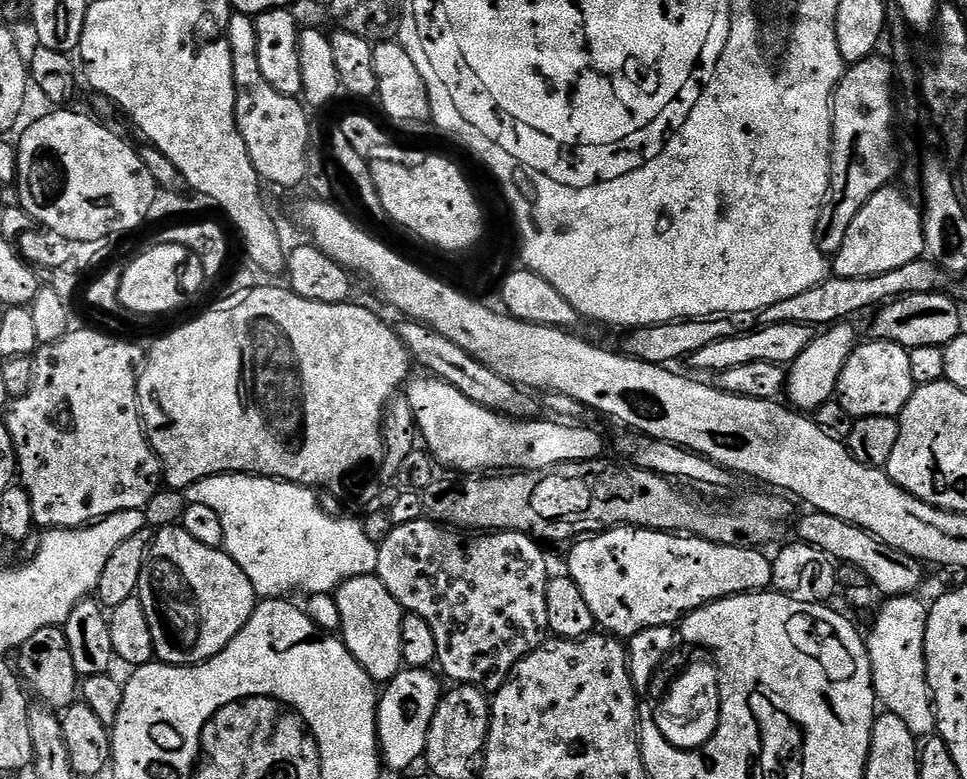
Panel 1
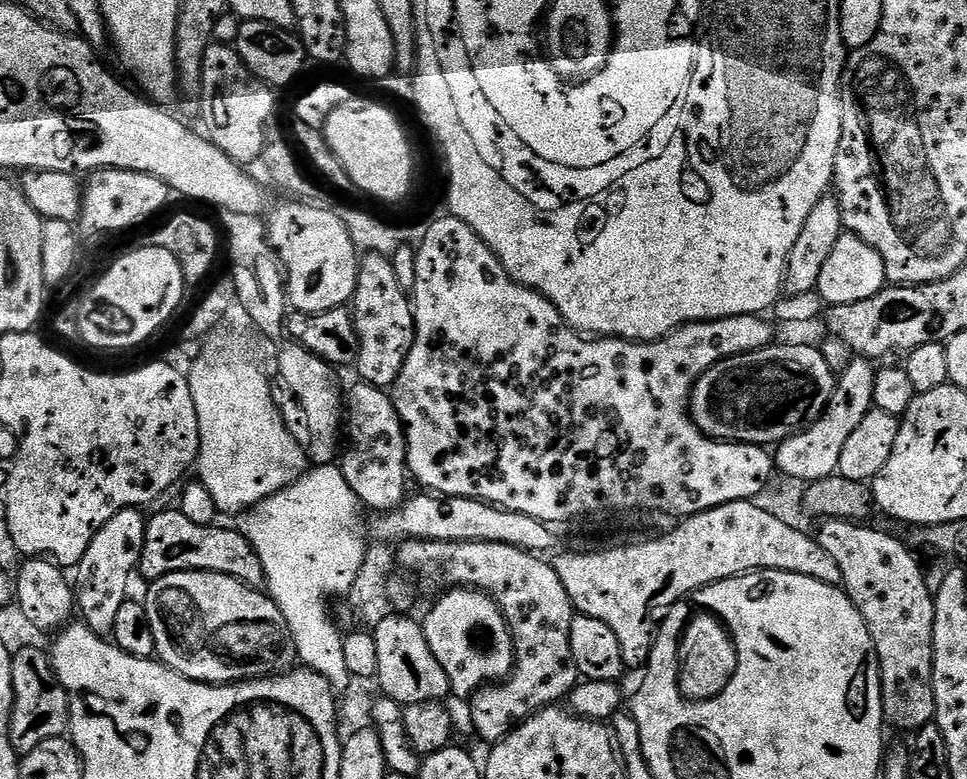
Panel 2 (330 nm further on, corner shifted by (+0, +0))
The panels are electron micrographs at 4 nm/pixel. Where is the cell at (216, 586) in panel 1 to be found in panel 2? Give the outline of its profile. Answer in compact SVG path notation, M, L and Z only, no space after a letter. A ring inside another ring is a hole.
M175 572L151 581L148 593L142 596L146 618L150 618L150 630L154 630L156 656L187 680L215 686L235 684L261 676L278 676L293 667L297 659L292 635L282 618L282 610L272 597L255 588L248 588L232 576L213 572Z

